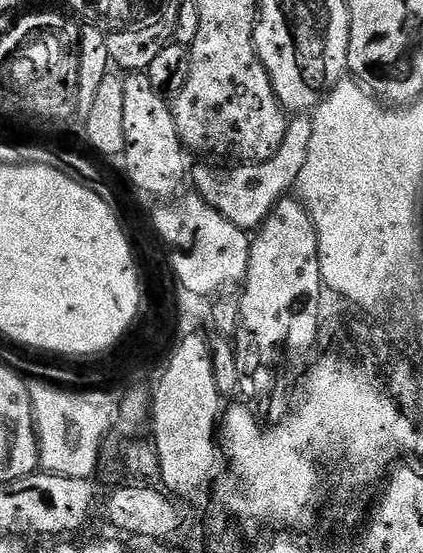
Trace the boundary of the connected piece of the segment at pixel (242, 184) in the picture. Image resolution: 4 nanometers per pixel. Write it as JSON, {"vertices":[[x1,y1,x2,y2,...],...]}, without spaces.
{"vertices":[[309,115,294,116,292,120,290,120,288,124,286,124,285,126,285,138,283,139,283,143,279,147,279,151,271,159,267,159,266,161,255,161,252,163,237,163,237,164,234,164,232,167,225,167,229,169,212,169,212,167,209,166,212,164,201,163,205,165,199,166,198,169,194,171,194,173,193,173,193,170,191,173,191,185,193,181,194,187,197,188,197,189,194,189,196,196,202,197,202,199,206,203,208,203,208,205,210,205,211,207,215,207,215,211,219,211,219,215,225,216,228,221,230,221,231,223,235,225,235,227,239,227,243,229,244,231,256,231,260,229,261,224,265,222,265,220,267,219,267,215,270,213,270,211,272,211,272,209,275,208,275,206,277,206,278,203,280,203,280,201,286,196,286,194,288,194,285,192,287,192,288,189,290,192,290,190,292,190,294,186,296,186,297,176,299,175,299,171,303,171,303,163,307,163,307,147,311,147,311,127,312,126,313,126,312,116,309,116]]}

